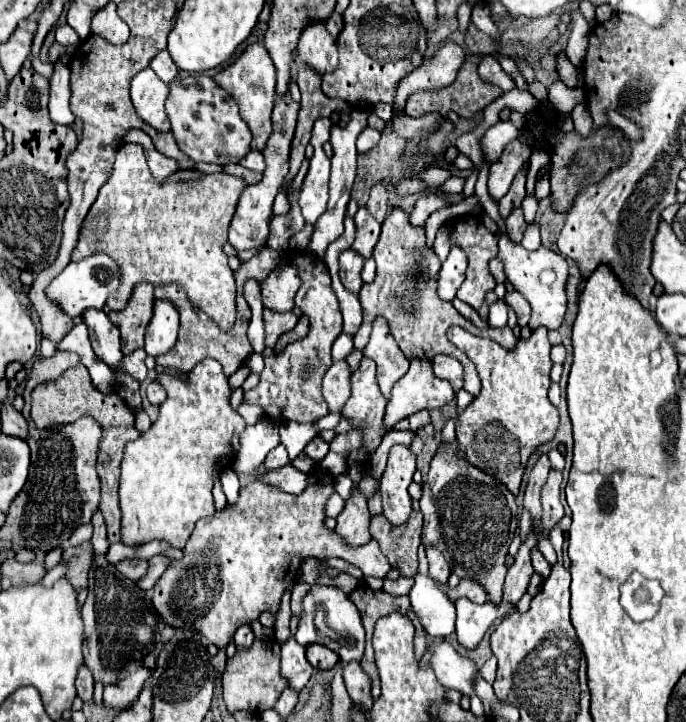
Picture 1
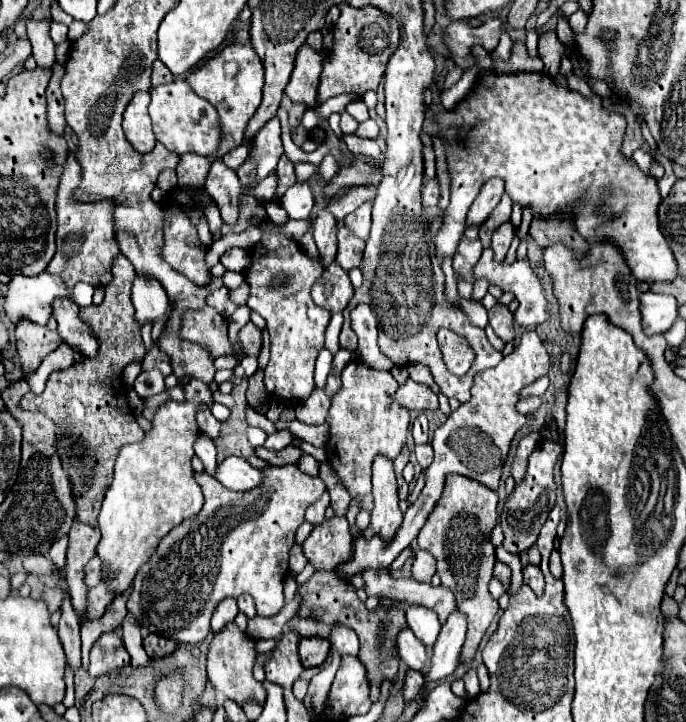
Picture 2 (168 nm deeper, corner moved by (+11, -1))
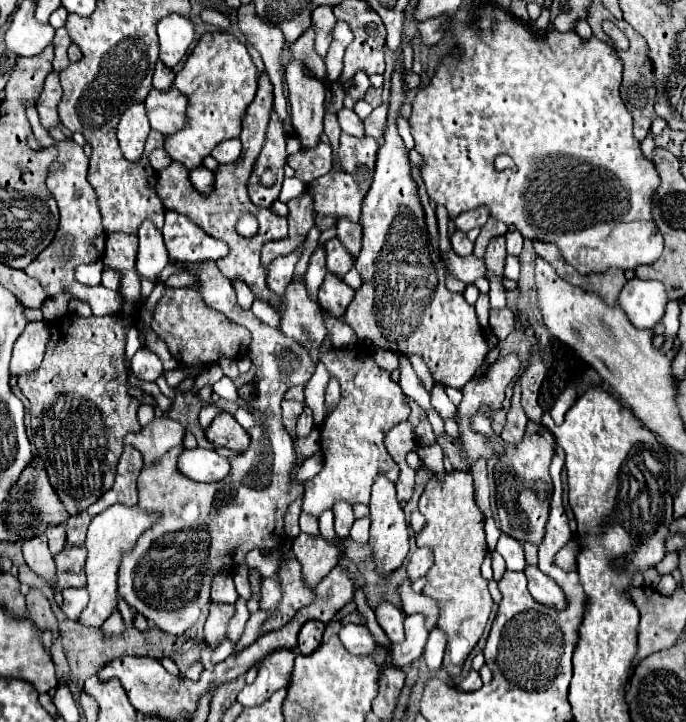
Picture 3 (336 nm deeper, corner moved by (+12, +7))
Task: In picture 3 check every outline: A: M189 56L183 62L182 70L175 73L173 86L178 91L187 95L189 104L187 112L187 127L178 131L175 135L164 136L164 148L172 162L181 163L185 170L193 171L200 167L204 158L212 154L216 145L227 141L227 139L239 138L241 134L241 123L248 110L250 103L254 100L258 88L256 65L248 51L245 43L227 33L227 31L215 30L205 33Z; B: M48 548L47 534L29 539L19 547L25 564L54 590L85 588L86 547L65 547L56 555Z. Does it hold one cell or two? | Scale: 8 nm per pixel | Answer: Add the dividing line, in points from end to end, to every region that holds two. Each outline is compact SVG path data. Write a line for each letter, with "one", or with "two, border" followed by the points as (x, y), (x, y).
A: one
B: two, border (54, 555), (56, 578), (49, 584)

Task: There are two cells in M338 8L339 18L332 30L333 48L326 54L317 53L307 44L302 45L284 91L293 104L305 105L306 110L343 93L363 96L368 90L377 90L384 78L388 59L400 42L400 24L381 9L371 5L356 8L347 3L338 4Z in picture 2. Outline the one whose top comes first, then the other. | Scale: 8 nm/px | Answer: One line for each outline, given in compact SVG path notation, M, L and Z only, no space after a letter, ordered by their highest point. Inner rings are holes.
M347 3L338 4L338 8L339 18L332 30L334 45L326 54L320 75L318 104L343 93L363 96L368 90L377 90L384 78L388 59L400 42L400 24L381 9L371 5L356 8Z
M307 44L299 48L289 84L284 91L293 104L305 105L306 110L318 105L316 98L325 57L326 53L317 53Z

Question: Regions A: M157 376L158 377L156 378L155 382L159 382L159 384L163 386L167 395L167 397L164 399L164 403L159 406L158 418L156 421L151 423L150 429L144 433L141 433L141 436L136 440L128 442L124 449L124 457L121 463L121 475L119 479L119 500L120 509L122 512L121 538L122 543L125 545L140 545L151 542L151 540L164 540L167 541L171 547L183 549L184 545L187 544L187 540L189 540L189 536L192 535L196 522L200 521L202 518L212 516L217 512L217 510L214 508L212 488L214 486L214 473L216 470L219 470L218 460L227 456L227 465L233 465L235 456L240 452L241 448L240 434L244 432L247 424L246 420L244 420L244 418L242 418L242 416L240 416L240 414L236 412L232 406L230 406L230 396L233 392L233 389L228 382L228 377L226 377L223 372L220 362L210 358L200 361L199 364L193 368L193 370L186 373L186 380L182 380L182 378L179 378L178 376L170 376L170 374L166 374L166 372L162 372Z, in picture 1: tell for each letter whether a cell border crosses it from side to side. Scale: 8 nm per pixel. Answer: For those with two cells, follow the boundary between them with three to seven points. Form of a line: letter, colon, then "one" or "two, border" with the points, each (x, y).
A: one

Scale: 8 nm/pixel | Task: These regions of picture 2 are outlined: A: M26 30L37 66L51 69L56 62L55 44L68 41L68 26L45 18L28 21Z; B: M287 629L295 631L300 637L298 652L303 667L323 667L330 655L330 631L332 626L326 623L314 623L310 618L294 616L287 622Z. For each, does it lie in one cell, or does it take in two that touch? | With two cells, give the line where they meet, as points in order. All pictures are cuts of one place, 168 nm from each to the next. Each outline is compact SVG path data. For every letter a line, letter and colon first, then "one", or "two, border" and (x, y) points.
A: two, border (52, 21), (49, 24), (49, 36), (56, 43)
B: two, border (300, 638), (318, 635), (327, 639)

